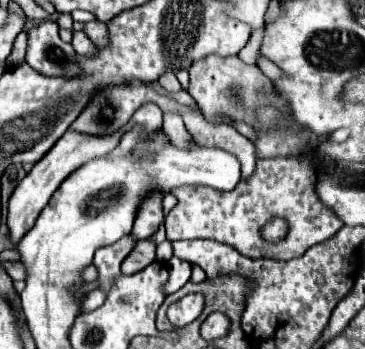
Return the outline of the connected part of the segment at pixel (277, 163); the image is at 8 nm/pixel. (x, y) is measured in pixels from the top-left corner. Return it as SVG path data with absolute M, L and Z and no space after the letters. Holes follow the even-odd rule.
M308 157L288 159L264 159L256 161L256 171L248 181L240 181L232 191L218 191L206 185L200 187L176 187L172 193L178 197L178 205L166 215L166 237L178 239L214 239L232 245L244 257L278 259L288 261L304 255L304 251L318 241L332 237L340 227L340 219L324 207L314 193L316 165ZM274 215L284 217L290 225L288 235L280 243L266 243L260 235L260 227Z

